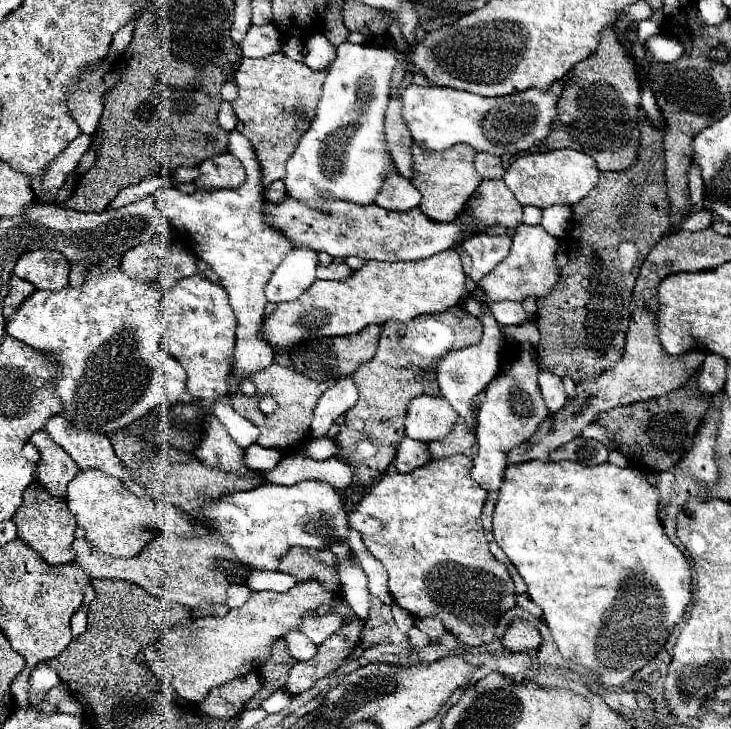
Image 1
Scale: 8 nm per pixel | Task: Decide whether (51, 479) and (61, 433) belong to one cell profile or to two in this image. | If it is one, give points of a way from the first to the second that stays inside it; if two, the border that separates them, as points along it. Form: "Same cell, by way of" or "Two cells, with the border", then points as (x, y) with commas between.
Two cells, with the border (44, 429), (58, 446), (62, 446), (70, 454), (79, 469)

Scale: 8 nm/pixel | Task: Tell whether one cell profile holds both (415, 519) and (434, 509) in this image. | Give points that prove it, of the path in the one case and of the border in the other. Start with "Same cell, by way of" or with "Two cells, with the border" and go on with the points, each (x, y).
Same cell, by way of (425, 519)

